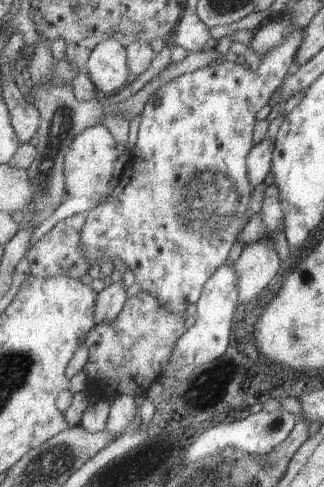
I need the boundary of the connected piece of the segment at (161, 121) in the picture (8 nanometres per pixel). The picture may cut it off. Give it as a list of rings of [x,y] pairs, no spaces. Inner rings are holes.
[[[295,27],[283,40],[280,45],[273,47],[263,58],[261,65],[251,71],[246,66],[239,63],[232,63],[225,59],[223,63],[210,64],[195,72],[184,74],[182,77],[167,83],[164,87],[157,89],[153,95],[148,98],[147,104],[141,114],[141,124],[139,127],[139,138],[135,148],[130,153],[130,159],[123,167],[123,171],[117,178],[115,190],[111,193],[110,199],[103,204],[95,204],[86,212],[86,226],[82,230],[81,245],[86,257],[90,260],[90,265],[99,265],[101,259],[107,257],[112,263],[119,258],[125,263],[127,268],[131,268],[135,275],[135,281],[139,284],[143,292],[152,294],[161,306],[169,309],[175,314],[186,313],[189,305],[198,303],[203,295],[206,283],[215,274],[215,269],[225,264],[225,259],[229,255],[229,249],[237,241],[239,231],[245,227],[245,223],[251,217],[249,211],[249,197],[253,191],[253,185],[249,181],[249,171],[247,169],[246,159],[253,147],[253,125],[255,125],[255,113],[269,103],[273,91],[283,83],[291,64],[296,59],[299,47],[302,46],[305,38],[304,29]]]

